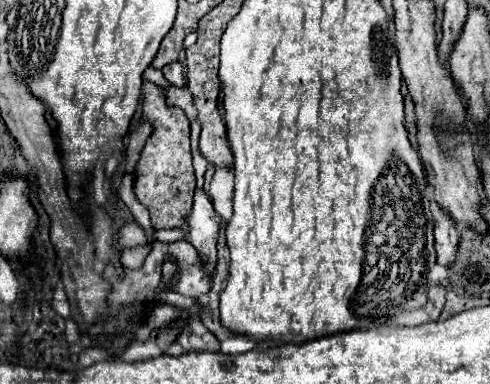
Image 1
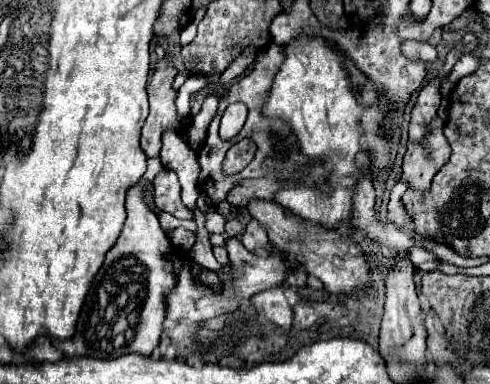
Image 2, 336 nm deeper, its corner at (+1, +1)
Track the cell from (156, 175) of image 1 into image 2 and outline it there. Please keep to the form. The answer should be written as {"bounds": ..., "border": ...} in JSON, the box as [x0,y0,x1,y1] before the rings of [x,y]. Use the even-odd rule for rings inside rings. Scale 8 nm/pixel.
{"bounds":[153,170,193,220],"border":[[[171,170],[161,172],[155,180],[153,180],[153,196],[155,196],[155,206],[163,212],[173,214],[175,218],[181,220],[193,220],[191,210],[185,208],[185,204],[181,202],[181,186],[177,180],[177,174]]]}

